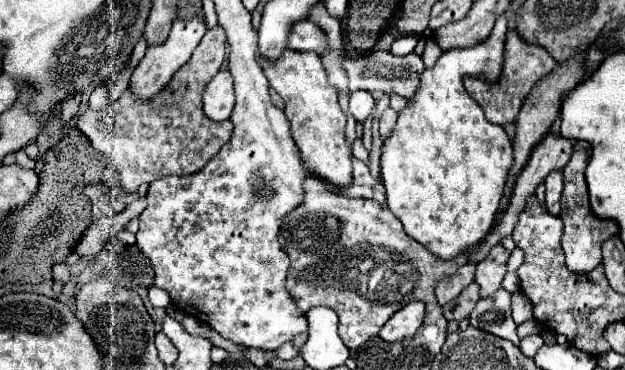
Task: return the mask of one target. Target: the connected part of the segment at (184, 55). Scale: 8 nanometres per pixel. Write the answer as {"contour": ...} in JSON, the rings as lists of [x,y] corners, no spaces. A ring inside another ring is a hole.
{"contour":[[[191,16],[191,18],[185,18],[185,20],[175,20],[173,22],[173,28],[167,36],[167,40],[163,44],[153,44],[147,48],[145,52],[145,58],[139,62],[139,66],[135,68],[133,76],[131,76],[131,90],[137,98],[143,98],[147,100],[149,96],[157,94],[161,88],[165,88],[165,84],[171,80],[171,76],[191,58],[195,46],[201,42],[203,34],[207,32],[207,20],[203,16]]]}

